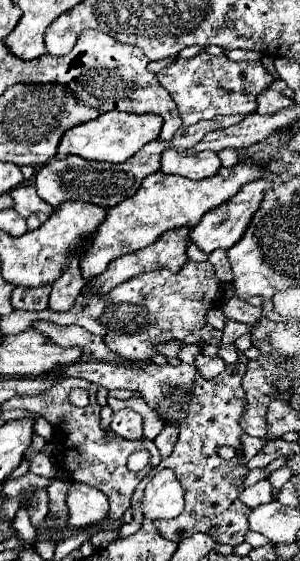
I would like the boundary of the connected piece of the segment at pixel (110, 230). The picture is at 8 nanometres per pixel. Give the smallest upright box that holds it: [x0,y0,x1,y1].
[79,162,273,280]

